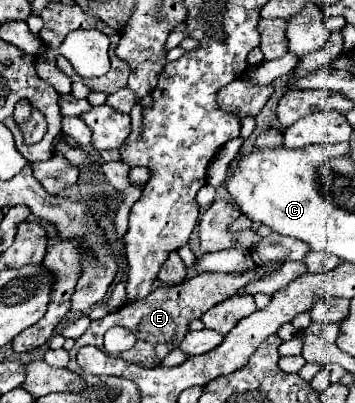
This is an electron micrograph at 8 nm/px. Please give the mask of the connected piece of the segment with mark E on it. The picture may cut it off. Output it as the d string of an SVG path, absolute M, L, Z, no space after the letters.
M266 262L266 264L260 264L252 270L246 270L246 272L238 272L238 274L228 274L228 272L202 272L194 278L188 278L186 282L178 284L178 286L160 286L160 288L154 288L150 292L150 296L142 302L136 302L136 304L126 304L122 306L118 312L110 314L110 316L104 316L100 320L94 320L88 330L76 340L74 348L70 350L70 362L68 362L68 368L72 372L78 372L82 374L80 366L76 364L76 352L80 346L86 346L86 344L94 344L98 346L100 350L104 350L102 346L102 338L106 334L108 328L112 326L124 326L128 328L134 336L136 336L136 344L132 350L124 352L122 358L128 360L128 362L136 362L138 366L144 366L144 368L152 368L152 366L158 366L174 348L178 348L178 344L184 340L184 336L188 334L188 326L192 320L196 318L202 318L204 312L208 312L210 308L214 308L216 304L240 294L250 282L256 282L260 278L264 278L266 274L272 274L278 270L282 262Z

